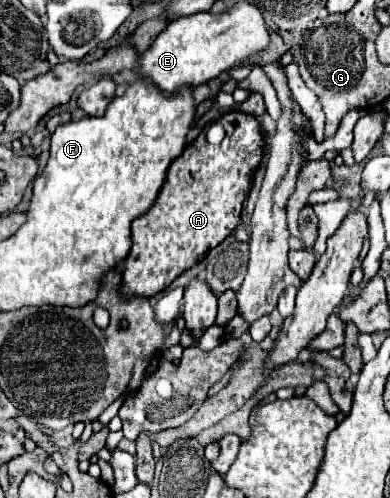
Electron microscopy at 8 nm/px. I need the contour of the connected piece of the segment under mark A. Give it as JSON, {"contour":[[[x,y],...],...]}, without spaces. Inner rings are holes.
{"contour":[[[229,111],[219,117],[219,123],[225,127],[227,135],[221,145],[211,145],[205,139],[205,131],[189,143],[181,157],[177,157],[167,173],[167,181],[155,201],[155,205],[133,221],[133,247],[125,259],[123,271],[123,295],[143,295],[153,297],[167,289],[183,271],[197,265],[213,247],[217,247],[241,221],[241,209],[251,191],[253,173],[259,169],[265,155],[265,137],[255,115],[243,111]]]}

